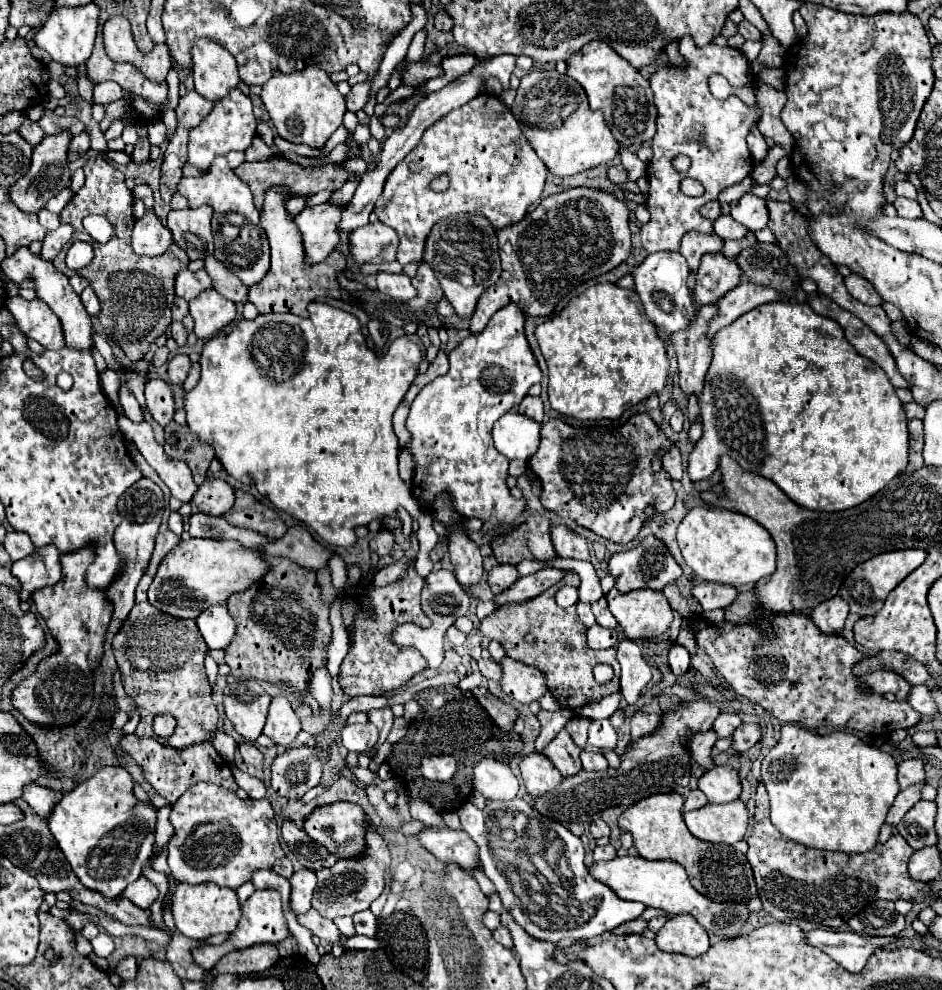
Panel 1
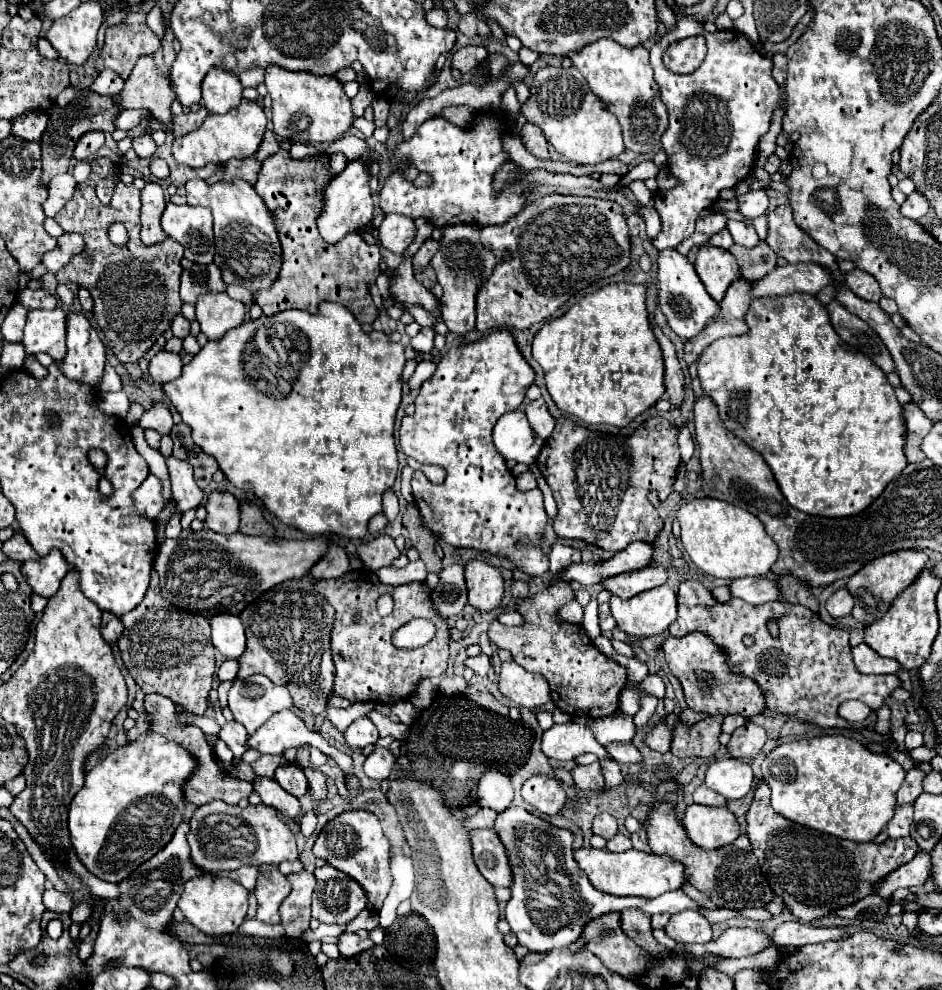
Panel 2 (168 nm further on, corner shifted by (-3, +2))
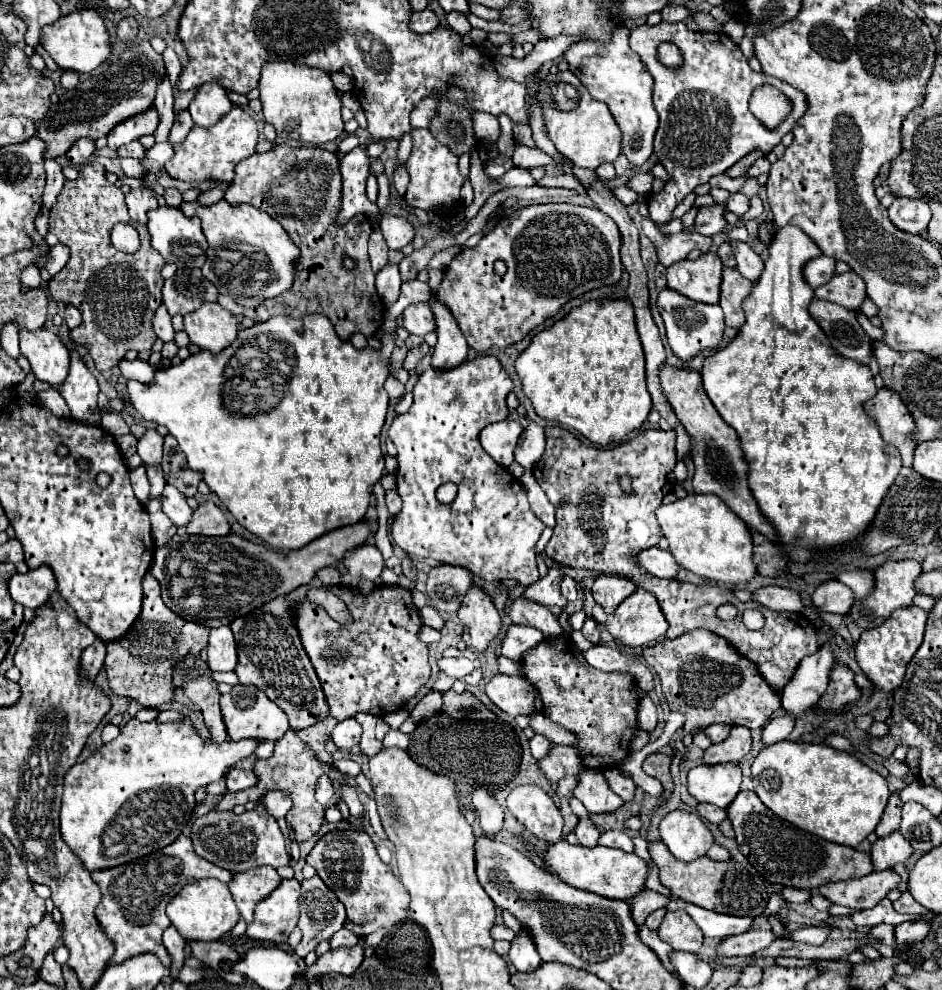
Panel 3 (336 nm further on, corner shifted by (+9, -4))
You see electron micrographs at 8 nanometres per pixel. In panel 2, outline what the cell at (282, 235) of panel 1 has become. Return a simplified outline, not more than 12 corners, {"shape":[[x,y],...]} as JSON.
{"shape":[[329,156],[261,162],[255,192],[283,244],[265,316],[321,302],[373,324],[379,246],[317,230]]}

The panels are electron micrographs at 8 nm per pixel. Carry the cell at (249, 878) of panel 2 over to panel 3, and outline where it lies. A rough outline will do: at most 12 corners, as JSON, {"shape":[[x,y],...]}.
{"shape":[[181,834],[147,858],[97,870],[95,916],[109,966],[155,954],[165,906],[185,884],[233,874]]}

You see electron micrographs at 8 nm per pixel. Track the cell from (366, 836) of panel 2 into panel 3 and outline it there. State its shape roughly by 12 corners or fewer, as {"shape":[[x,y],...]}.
{"shape":[[363,830],[307,856],[367,936],[407,916],[409,894]]}

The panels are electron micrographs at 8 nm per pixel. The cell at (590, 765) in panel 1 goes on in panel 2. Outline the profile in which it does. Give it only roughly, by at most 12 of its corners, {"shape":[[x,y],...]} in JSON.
{"shape":[[615,760],[601,762],[609,788],[623,784],[621,768]]}

